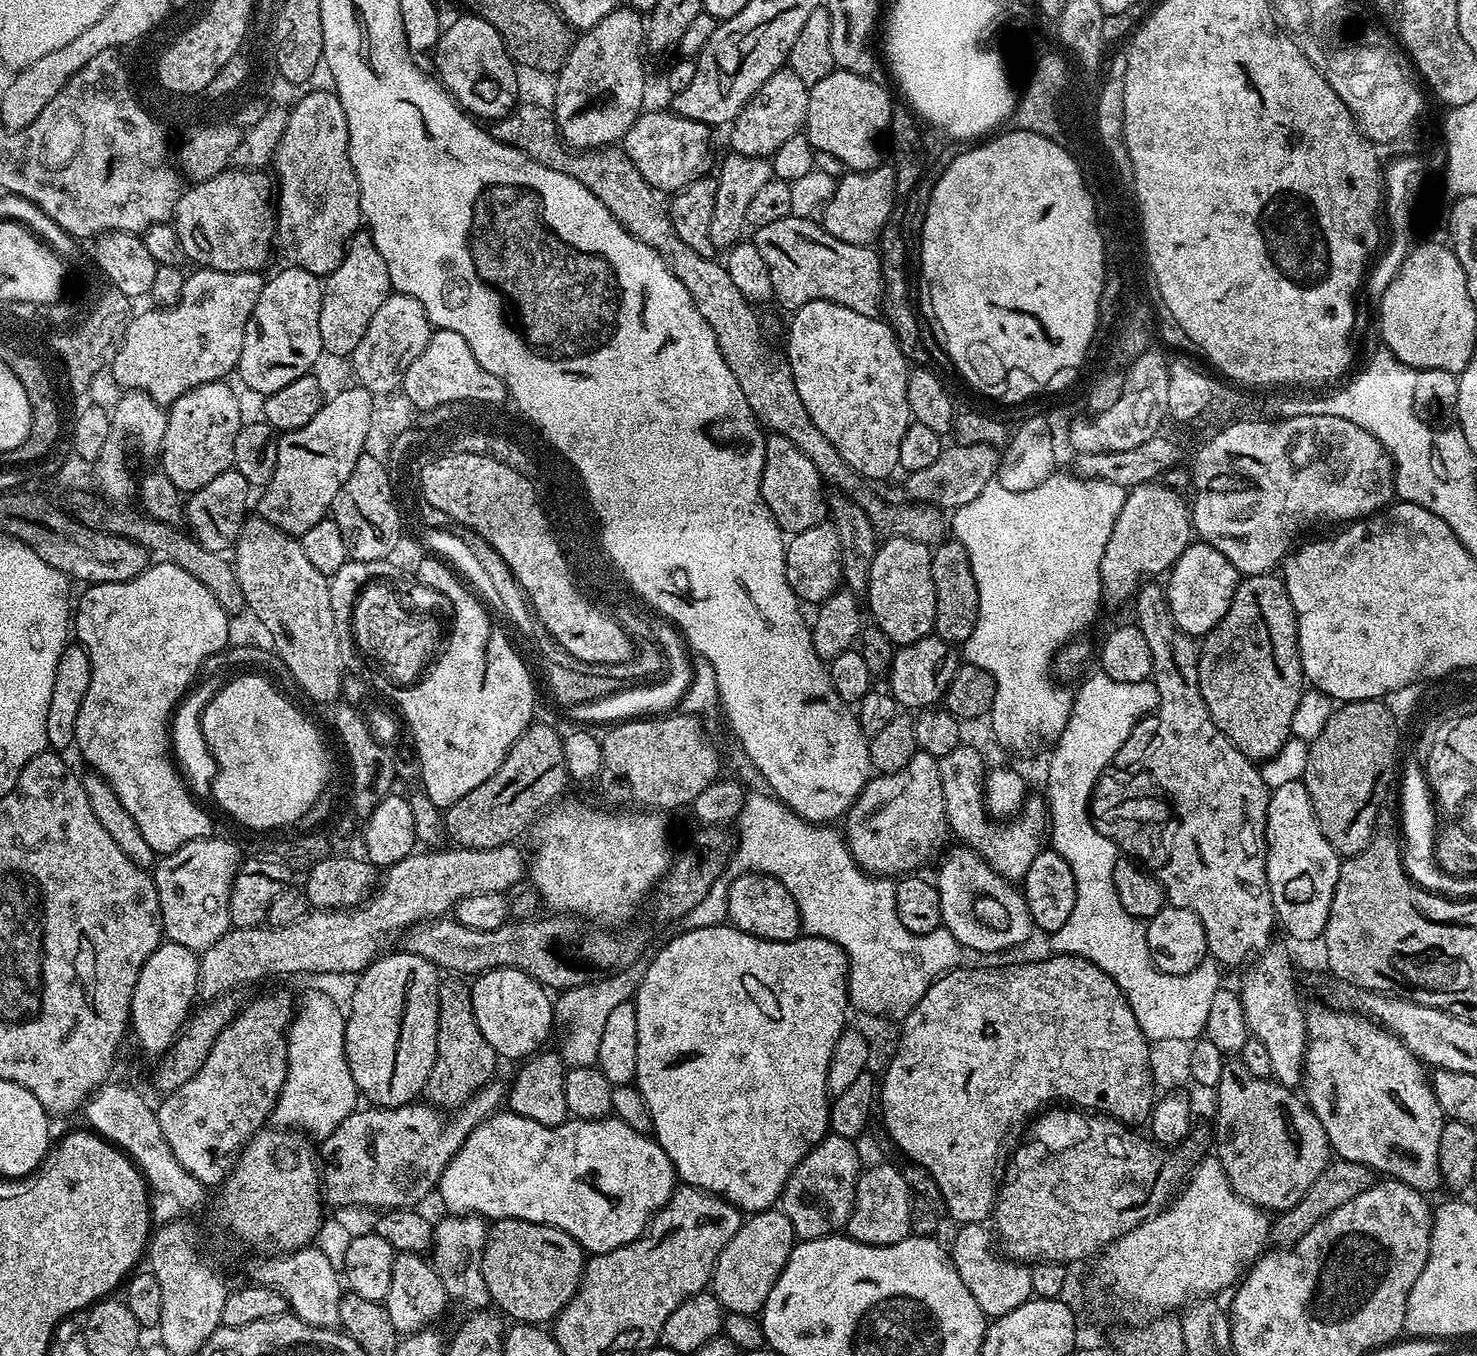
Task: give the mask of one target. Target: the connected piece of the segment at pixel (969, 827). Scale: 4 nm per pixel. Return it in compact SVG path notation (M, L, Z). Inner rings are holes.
M959 746L950 754L946 754L939 759L938 774L942 774L942 798L944 799L944 818L953 837L957 836L957 841L963 842L967 847L976 852L992 867L993 872L1003 876L1005 880L1013 882L1023 881L1026 870L1030 870L1030 862L1042 851L1043 842L1046 840L1046 800L1043 795L1029 795L1024 801L1022 817L1024 824L1017 828L999 828L997 821L990 815L984 802L984 782L986 779L986 767L984 760L972 748Z

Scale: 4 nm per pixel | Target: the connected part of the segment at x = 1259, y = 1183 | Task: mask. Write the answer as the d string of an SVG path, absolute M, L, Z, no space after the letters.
M1232 1058L1225 1063L1222 1070L1222 1076L1218 1080L1218 1084L1214 1089L1216 1095L1216 1152L1215 1159L1219 1160L1225 1178L1230 1182L1230 1186L1236 1191L1243 1200L1247 1200L1249 1204L1254 1204L1258 1208L1263 1208L1272 1214L1287 1212L1288 1209L1294 1207L1296 1203L1306 1194L1306 1190L1310 1190L1310 1186L1314 1186L1314 1182L1324 1173L1324 1169L1330 1163L1330 1145L1328 1143L1328 1135L1322 1126L1322 1122L1317 1116L1313 1116L1311 1108L1303 1099L1296 1097L1297 1093L1291 1088L1285 1088L1284 1085L1276 1083L1275 1079L1269 1078L1263 1080L1257 1076L1252 1076L1250 1070L1246 1070L1246 1066L1240 1063L1239 1059Z

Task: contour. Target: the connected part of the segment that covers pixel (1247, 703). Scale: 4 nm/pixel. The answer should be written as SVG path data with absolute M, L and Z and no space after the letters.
M1276 574L1245 575L1230 602L1230 610L1203 637L1200 649L1200 693L1210 710L1210 718L1222 734L1246 759L1268 760L1284 748L1292 736L1292 719L1298 698L1306 690L1304 667L1300 661L1300 641L1296 635L1296 611L1283 579Z

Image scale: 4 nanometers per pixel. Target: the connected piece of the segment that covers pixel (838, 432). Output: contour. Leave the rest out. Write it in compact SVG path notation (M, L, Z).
M829 300L806 302L801 308L795 309L791 316L792 325L788 328L786 355L788 365L792 371L792 377L794 378L794 386L798 390L798 398L802 398L802 406L806 406L806 414L810 414L814 426L818 426L818 430L822 430L822 434L826 434L826 438L830 438L834 450L838 450L838 454L844 459L845 464L854 469L859 476L863 476L869 482L886 479L892 471L897 471L898 446L902 446L902 434L906 434L908 425L912 420L912 412L909 410L906 402L906 382L908 381L910 364L904 358L904 351L900 349L896 335L892 333L892 327L883 319L867 316L866 314L858 314L846 306L835 304Z

